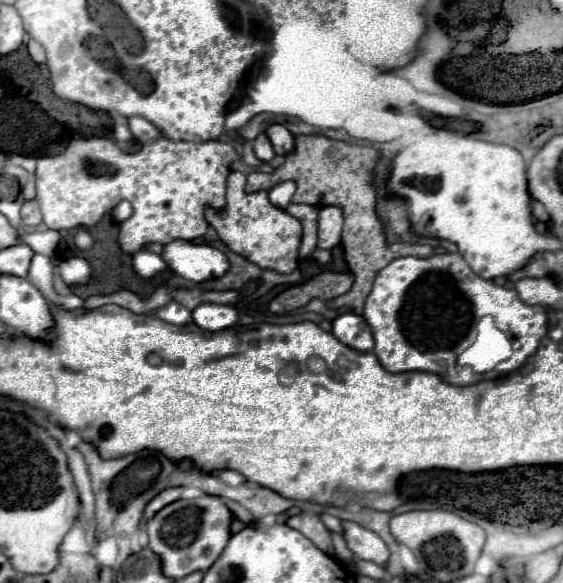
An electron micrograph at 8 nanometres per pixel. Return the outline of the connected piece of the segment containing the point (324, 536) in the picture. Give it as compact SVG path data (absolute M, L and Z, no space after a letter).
M301 513L295 515L287 521L289 527L301 531L305 537L309 537L321 551L325 551L327 555L333 555L331 549L331 533L327 531L327 527L323 525L319 515L311 515L311 513Z

